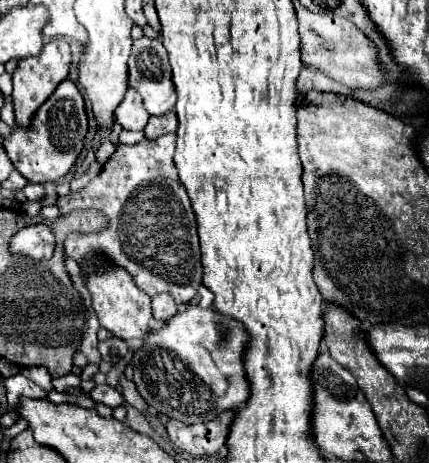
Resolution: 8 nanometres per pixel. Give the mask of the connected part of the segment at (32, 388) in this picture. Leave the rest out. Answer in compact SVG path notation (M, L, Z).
M22 373L12 375L4 381L6 385L6 397L8 397L8 407L16 407L16 403L20 401L20 397L32 397L32 399L40 399L46 397L46 391L40 389L36 383L32 383L28 377L24 377Z

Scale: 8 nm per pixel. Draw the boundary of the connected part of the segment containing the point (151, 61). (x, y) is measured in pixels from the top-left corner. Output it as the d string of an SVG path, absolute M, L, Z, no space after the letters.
M142 37L142 39L134 41L132 53L130 53L130 59L128 59L128 85L142 95L144 107L150 115L164 115L166 111L174 109L176 91L174 91L174 85L172 85L168 55L166 55L166 49L164 49L160 39Z

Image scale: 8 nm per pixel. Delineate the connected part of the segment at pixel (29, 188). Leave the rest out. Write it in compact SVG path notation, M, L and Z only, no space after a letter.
M28 183L22 193L28 201L40 201L44 197L44 189L42 189L40 183Z

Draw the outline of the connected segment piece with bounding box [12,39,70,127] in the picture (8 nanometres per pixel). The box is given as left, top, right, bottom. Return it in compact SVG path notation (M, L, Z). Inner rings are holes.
M56 39L56 41L46 43L42 47L42 51L36 55L36 63L18 63L18 67L12 75L12 83L14 83L12 101L14 101L14 115L16 115L18 125L28 127L34 111L68 77L68 69L70 69L70 45L64 39Z

